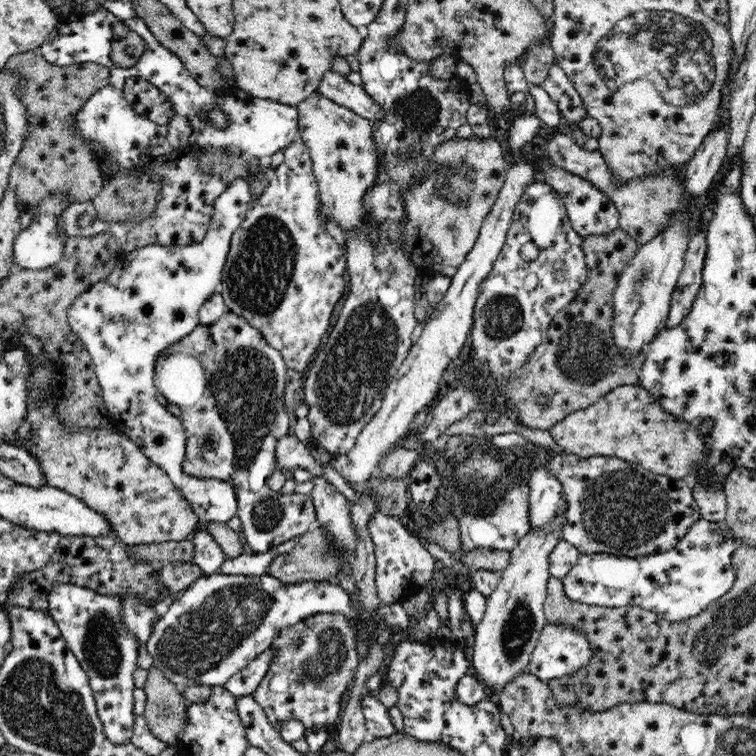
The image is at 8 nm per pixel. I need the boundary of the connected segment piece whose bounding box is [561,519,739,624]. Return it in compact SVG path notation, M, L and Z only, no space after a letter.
M700 519L690 526L678 544L670 550L653 555L634 558L606 553L581 554L570 572L561 578L568 599L599 607L639 606L655 612L658 617L673 624L698 616L712 601L724 596L734 584L736 573L732 566L732 552L738 548L739 540L728 528L727 522L710 522Z

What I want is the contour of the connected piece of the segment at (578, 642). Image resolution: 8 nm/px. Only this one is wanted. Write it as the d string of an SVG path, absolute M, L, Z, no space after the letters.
M550 623L542 630L538 642L530 655L527 670L540 680L549 681L587 667L591 661L591 648L581 630L567 625Z

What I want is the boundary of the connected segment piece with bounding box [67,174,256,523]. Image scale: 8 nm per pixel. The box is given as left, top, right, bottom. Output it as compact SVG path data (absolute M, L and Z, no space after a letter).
M253 174L250 176L244 176L244 178L238 178L234 180L230 186L226 187L224 192L216 198L214 201L213 212L214 216L210 219L210 224L208 230L206 231L206 238L200 242L200 244L189 244L180 248L180 246L170 246L163 244L149 244L145 247L140 247L139 249L133 250L127 254L124 254L124 257L115 268L103 281L98 281L95 285L92 285L86 292L83 292L81 295L78 295L73 303L69 306L69 311L67 312L67 319L71 329L77 334L77 339L83 343L85 350L90 353L91 360L94 363L95 372L98 378L99 386L102 388L103 403L106 404L107 412L114 418L116 427L126 433L130 440L133 440L134 443L138 445L138 448L141 448L141 451L154 463L157 464L166 475L170 478L170 481L174 483L174 487L181 492L182 495L186 497L190 508L194 511L195 516L200 518L202 522L216 521L218 523L227 523L232 516L237 514L237 502L238 497L235 492L234 486L230 482L224 480L220 481L216 478L197 478L194 476L189 476L184 472L183 462L186 456L186 446L187 446L187 434L184 432L184 426L180 418L170 414L167 408L162 406L160 402L156 399L156 386L154 385L154 363L158 360L160 352L166 350L170 345L175 344L182 340L182 337L188 336L199 324L199 312L201 306L216 292L218 292L219 285L221 283L221 276L223 271L223 266L226 264L227 256L229 253L229 248L231 245L231 236L234 234L234 231L242 224L246 216L246 211L250 210L255 202L256 198L251 192L251 182L253 181Z

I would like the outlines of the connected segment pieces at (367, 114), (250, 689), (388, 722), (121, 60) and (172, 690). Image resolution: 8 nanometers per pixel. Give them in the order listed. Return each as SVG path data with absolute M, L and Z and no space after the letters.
M332 69L325 72L317 90L327 99L349 108L370 122L383 117L383 110L366 94L363 87L352 84L345 76Z
M271 647L251 660L240 672L231 676L223 687L232 695L253 694L268 672L271 663Z
M370 693L366 694L366 698L362 698L360 703L362 703L368 739L390 737L397 732L388 709L377 697L370 696Z
M119 20L113 24L113 43L111 44L111 59L120 68L130 68L140 60L146 41L138 36L137 32L130 30L126 24Z
M154 666L148 670L143 687L146 693L143 716L150 732L172 747L181 742L180 737L187 719L188 703L181 695L180 688L171 680L164 679Z

